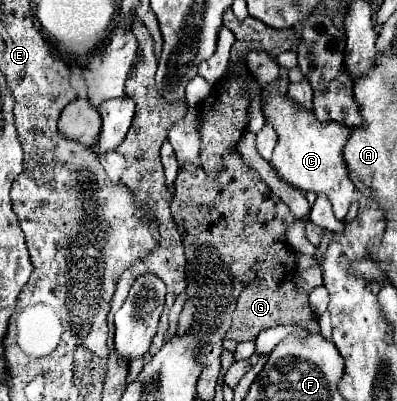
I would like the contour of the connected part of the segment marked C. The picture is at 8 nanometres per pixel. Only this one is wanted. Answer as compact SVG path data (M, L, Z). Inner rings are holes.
M280 78L262 86L260 104L262 114L268 124L278 134L278 144L274 148L270 164L276 168L282 180L300 190L312 190L316 194L326 194L334 206L334 216L344 220L348 214L348 206L354 200L362 200L362 192L350 182L348 168L344 162L344 146L350 138L350 128L342 128L338 124L322 124L314 118L312 112L296 104L286 92L280 92Z

